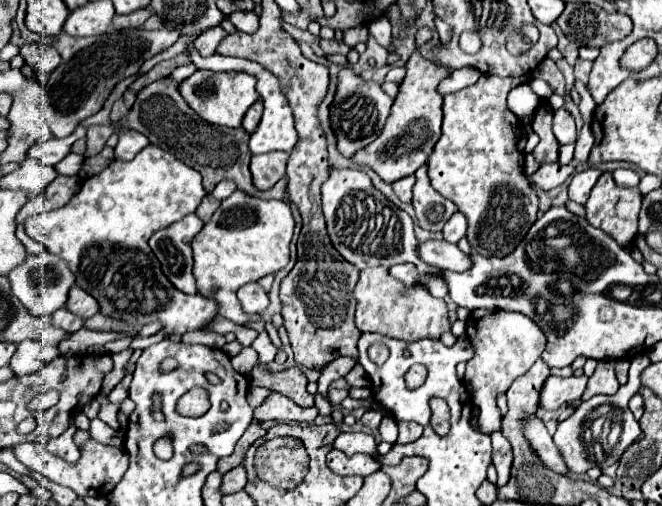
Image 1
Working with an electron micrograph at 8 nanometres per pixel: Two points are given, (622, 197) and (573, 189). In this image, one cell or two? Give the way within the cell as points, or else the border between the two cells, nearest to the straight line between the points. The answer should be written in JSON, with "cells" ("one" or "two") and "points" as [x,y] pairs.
{"cells":"two","points":[[584,205],[588,201],[588,198],[590,197],[592,188],[594,188],[596,182],[598,181],[598,178],[600,178],[603,172]]}

